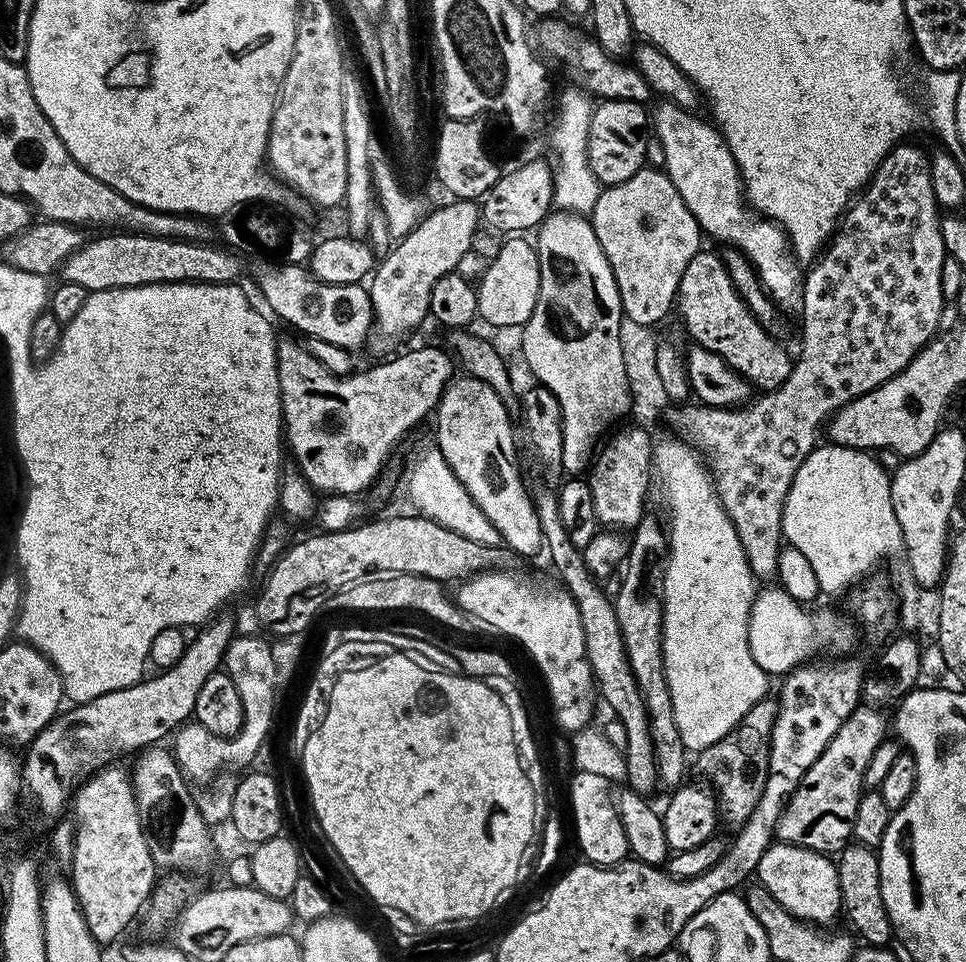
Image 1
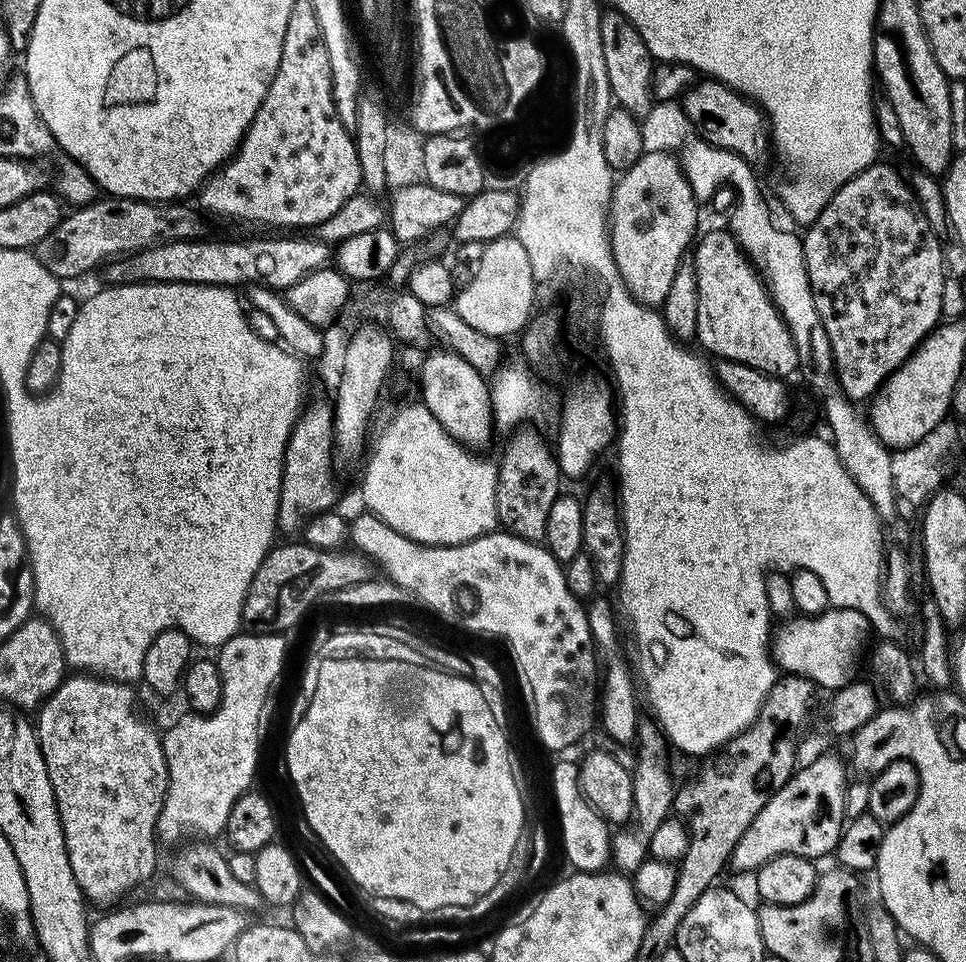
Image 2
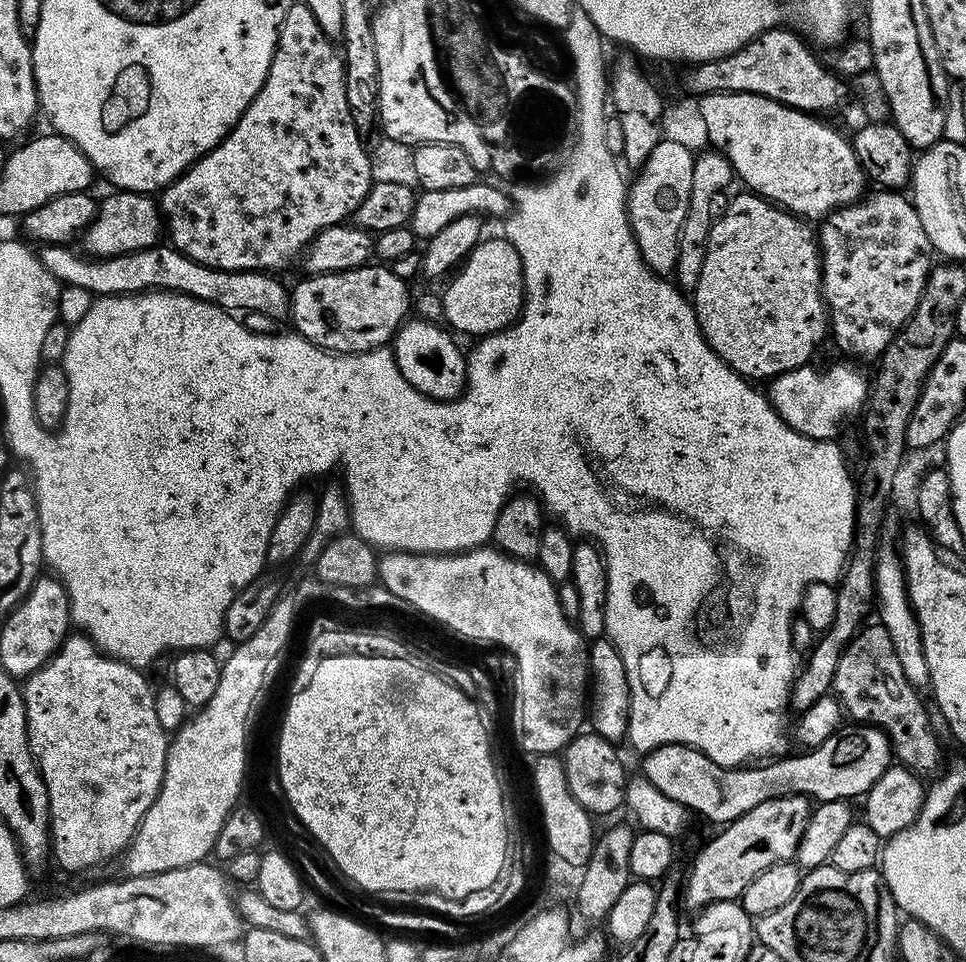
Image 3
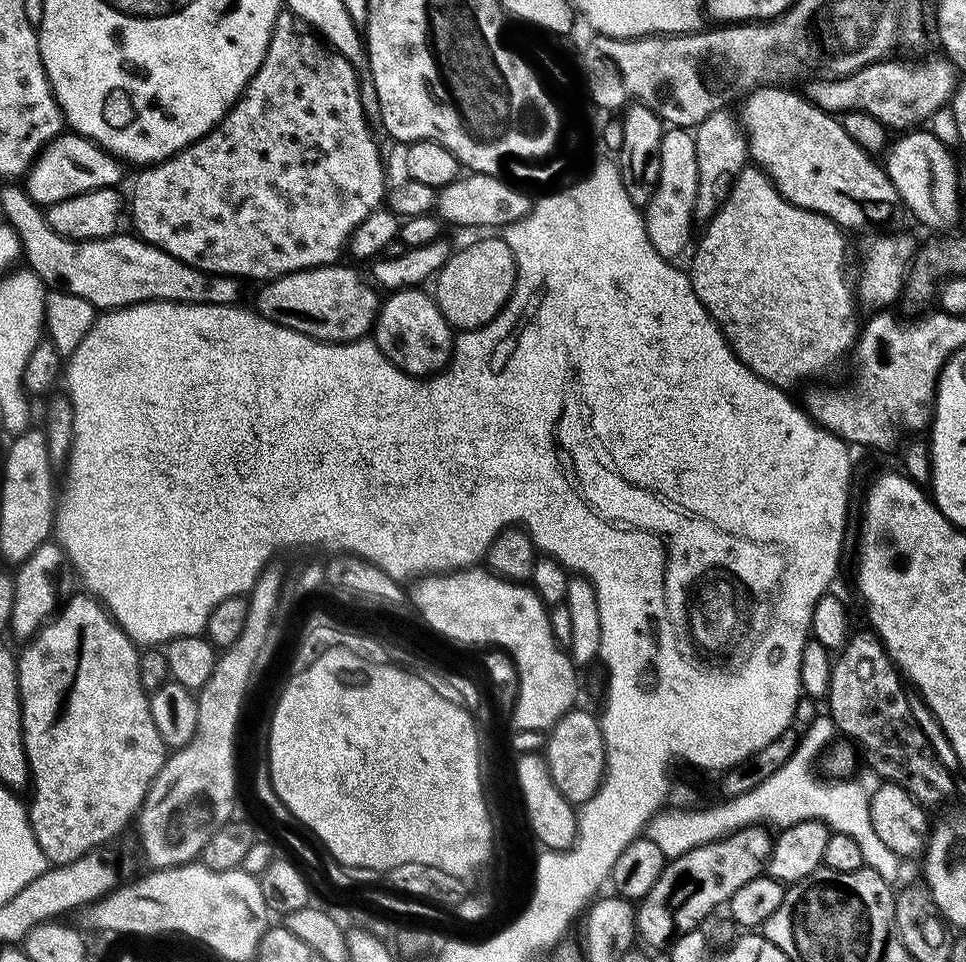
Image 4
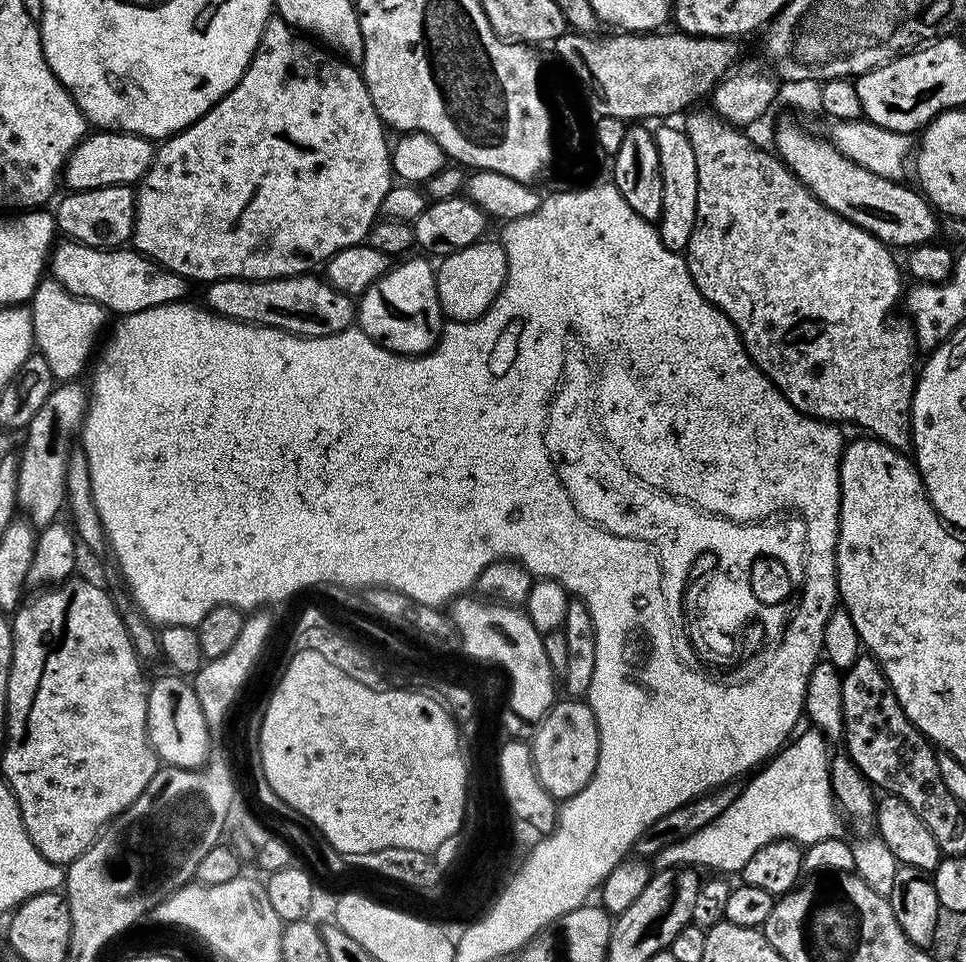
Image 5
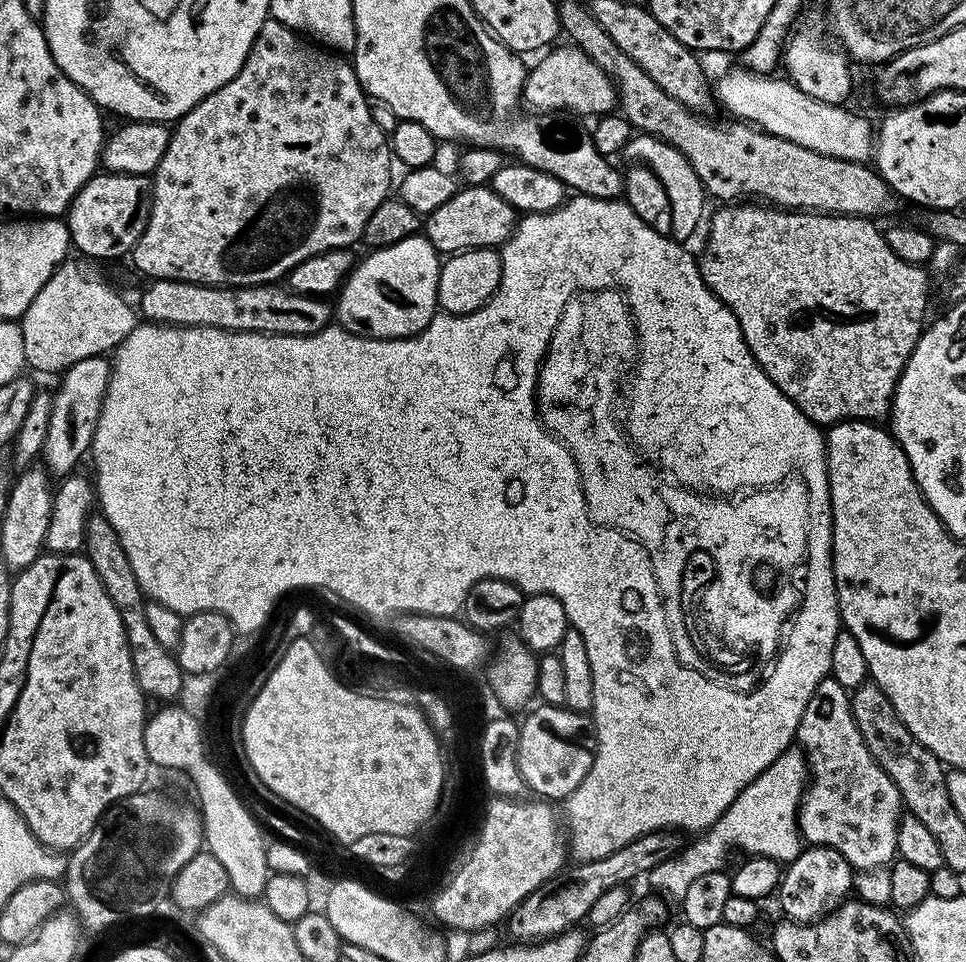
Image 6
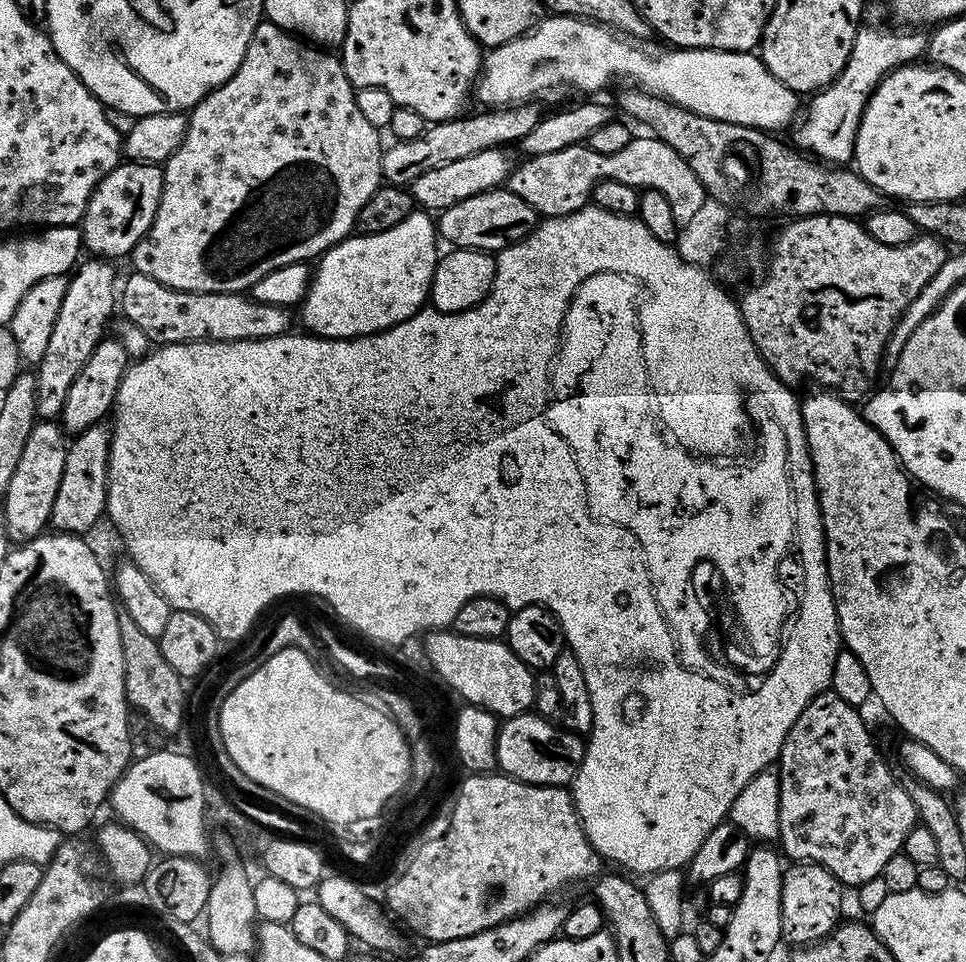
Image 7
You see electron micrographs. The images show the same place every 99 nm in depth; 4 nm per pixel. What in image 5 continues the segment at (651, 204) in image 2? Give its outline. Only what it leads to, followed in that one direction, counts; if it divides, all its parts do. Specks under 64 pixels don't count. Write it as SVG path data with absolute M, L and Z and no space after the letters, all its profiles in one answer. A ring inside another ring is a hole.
M679 127L656 128L654 135L662 166L662 214L658 221L658 231L662 242L671 252L683 253L694 231L698 206L698 166L694 162L694 146Z

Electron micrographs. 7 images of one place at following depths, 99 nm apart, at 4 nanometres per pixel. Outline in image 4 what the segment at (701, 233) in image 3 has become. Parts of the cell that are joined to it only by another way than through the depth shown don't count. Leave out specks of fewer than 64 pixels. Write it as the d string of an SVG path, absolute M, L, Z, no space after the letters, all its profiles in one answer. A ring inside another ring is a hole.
M721 108L710 113L693 131L695 158L698 167L698 191L695 195L693 221L705 224L716 213L736 180L737 174L748 164L748 141L737 117Z

